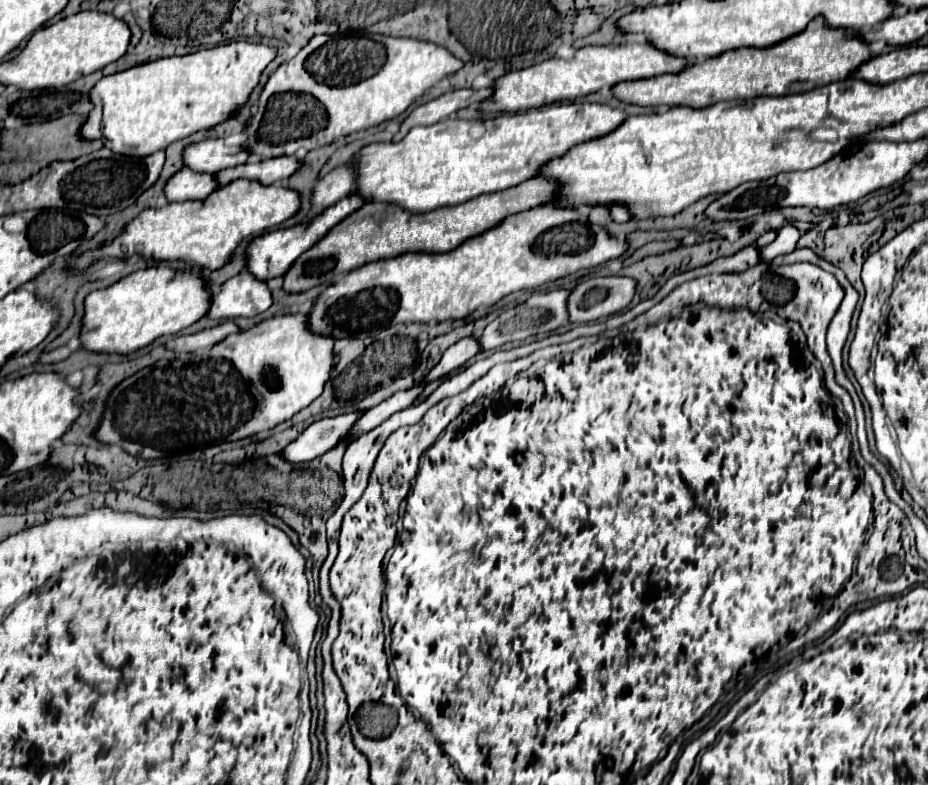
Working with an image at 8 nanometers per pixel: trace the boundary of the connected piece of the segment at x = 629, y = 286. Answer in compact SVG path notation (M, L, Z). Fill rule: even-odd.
M592 277L570 289L566 309L570 323L606 319L626 309L636 283L628 277Z

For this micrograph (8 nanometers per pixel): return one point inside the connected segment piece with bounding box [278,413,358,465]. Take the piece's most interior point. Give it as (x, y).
(321, 436)

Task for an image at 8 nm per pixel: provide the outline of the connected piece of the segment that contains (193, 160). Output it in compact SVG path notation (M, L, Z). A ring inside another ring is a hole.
M206 139L184 149L184 163L194 171L218 173L228 167L238 167L248 161L246 147L226 147L224 139Z

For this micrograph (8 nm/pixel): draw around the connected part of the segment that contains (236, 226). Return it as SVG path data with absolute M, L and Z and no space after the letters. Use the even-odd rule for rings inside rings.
M232 181L224 187L218 187L214 195L202 201L182 201L168 203L160 209L146 209L138 219L130 221L130 227L110 243L110 247L100 247L98 251L88 251L76 263L78 267L88 267L100 257L132 257L144 255L156 261L178 261L190 259L196 267L204 271L216 271L224 267L236 247L246 237L256 237L262 231L284 223L300 211L300 193L282 185L262 185L258 181Z

